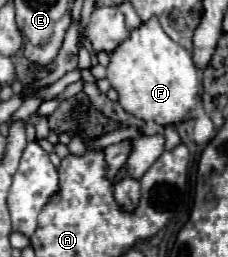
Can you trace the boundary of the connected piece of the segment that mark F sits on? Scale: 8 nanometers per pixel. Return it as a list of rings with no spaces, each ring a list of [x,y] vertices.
[[[154,16],[130,30],[128,38],[112,52],[106,72],[122,108],[146,122],[154,120],[160,126],[180,122],[196,104],[200,72],[192,64],[192,54],[168,36]]]

